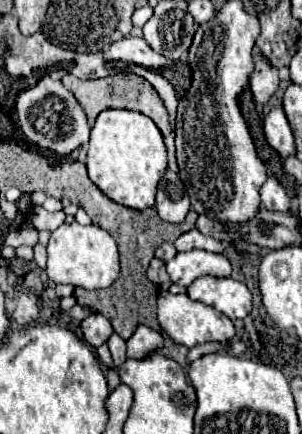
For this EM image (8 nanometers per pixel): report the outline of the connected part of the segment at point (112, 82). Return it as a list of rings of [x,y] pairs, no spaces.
[[[128,72],[128,74],[114,74],[114,76],[108,76],[108,78],[100,78],[100,80],[80,80],[80,78],[72,76],[72,74],[66,74],[62,78],[62,84],[66,88],[70,88],[70,92],[78,98],[78,102],[86,110],[86,116],[88,116],[90,126],[94,126],[94,120],[96,120],[96,116],[102,110],[108,110],[108,108],[126,108],[126,110],[142,112],[148,118],[152,118],[152,122],[160,128],[162,136],[168,136],[170,130],[172,130],[170,128],[170,122],[168,122],[166,108],[162,104],[162,98],[152,88],[152,84],[148,80],[144,80],[142,76],[136,76],[136,74]]]

